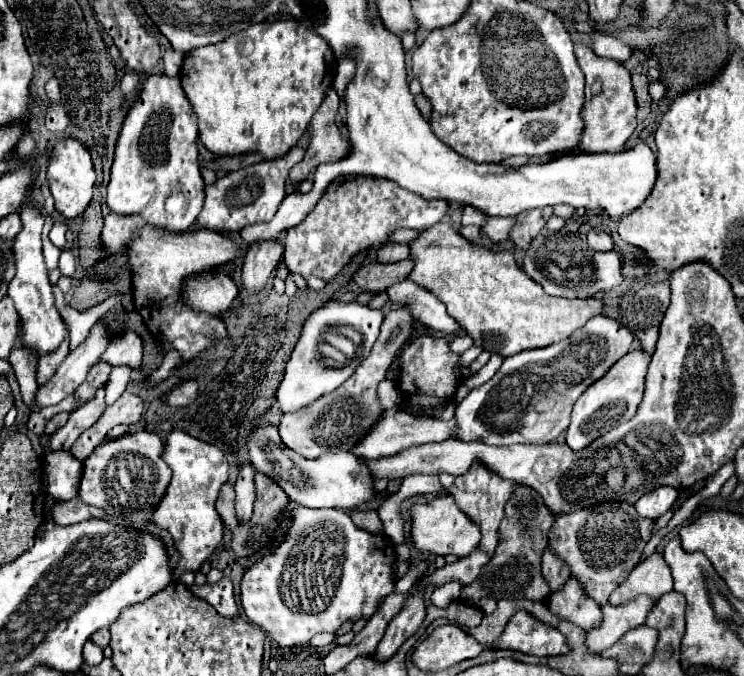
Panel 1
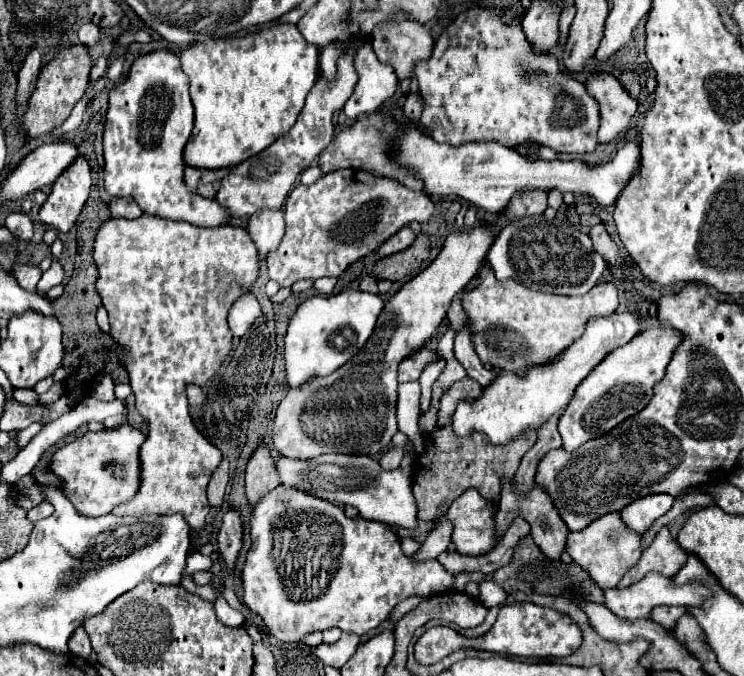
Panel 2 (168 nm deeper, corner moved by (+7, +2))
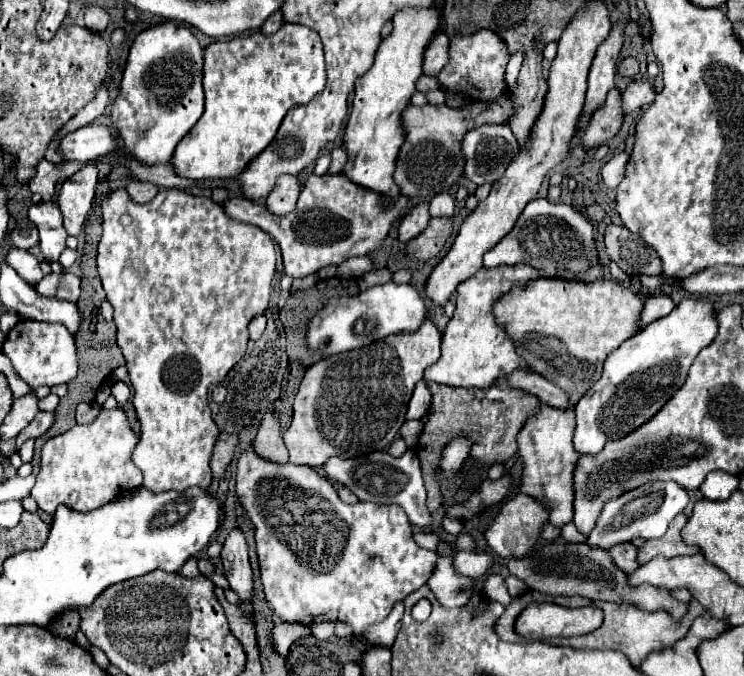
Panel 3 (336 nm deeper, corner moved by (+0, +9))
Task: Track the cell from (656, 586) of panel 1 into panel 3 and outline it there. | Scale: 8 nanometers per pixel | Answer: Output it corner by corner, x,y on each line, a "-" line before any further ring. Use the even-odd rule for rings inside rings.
680,513
672,519
668,531
658,537
658,539
648,539
640,549
638,549
638,565
644,565
646,561
650,561
652,557
656,555
662,555
662,557
680,557
680,555
696,555
698,553
698,547
690,547
690,545
684,545
682,539
680,539
680,531
682,527
686,525
686,515

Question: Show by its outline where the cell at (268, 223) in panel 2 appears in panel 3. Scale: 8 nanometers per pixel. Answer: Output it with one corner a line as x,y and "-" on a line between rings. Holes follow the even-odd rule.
282,175
282,177
278,177
276,187
272,189
272,193
266,197
266,209
276,217
290,215
296,207
298,195
300,195
298,177

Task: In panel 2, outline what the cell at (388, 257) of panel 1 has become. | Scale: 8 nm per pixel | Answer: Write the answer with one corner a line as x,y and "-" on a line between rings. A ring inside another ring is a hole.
403,226
397,234
393,234
387,242
383,242
383,246
379,246
379,256
383,258
383,256
391,256
391,254
395,254
395,252
401,252
401,250
405,250
407,246
411,246
413,244
413,240
415,240
415,234
413,234
413,230
409,228
409,226

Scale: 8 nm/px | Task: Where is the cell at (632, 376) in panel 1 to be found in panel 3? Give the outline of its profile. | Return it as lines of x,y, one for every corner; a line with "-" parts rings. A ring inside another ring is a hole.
684,299
672,313
626,339
626,343
608,355
602,377
574,407
576,451
582,455
594,455
602,451
608,439
620,439
646,423
684,383
690,363
702,347
714,341
714,337
716,321
712,305
708,301

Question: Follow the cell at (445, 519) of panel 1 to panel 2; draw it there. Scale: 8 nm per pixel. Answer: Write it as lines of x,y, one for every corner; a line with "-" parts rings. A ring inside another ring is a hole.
477,490
463,492
447,510
447,518
455,522
453,544
461,554
487,554
497,544
495,532
495,512
497,506
487,502

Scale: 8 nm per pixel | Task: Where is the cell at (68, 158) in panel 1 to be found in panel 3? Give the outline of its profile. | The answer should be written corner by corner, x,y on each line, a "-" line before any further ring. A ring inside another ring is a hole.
86,163
78,173
62,183
62,189
58,193
58,207
62,211
68,235
78,237
82,233
82,225
92,209
92,201
96,195
96,181
96,163

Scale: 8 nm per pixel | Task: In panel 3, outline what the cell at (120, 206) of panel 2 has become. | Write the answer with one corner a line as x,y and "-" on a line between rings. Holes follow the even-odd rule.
132,179
126,185
126,191
128,191
128,195
130,195
130,199
134,203
148,203
148,201
152,201
158,195
158,187
156,185
142,183
142,181
136,181
136,179

